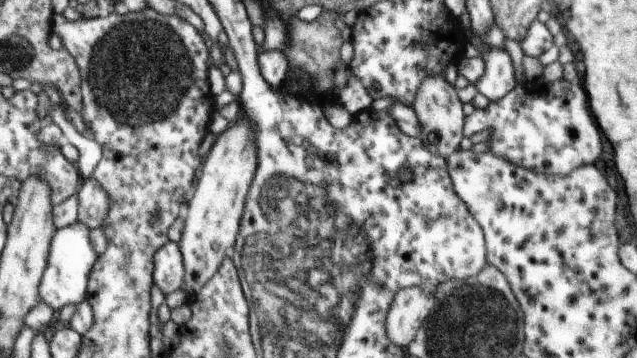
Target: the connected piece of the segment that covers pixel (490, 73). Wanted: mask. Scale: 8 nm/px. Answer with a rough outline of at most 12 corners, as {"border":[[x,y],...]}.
{"border":[[466,43],[465,56],[480,58],[483,72],[473,86],[490,102],[516,85],[506,50]]}

